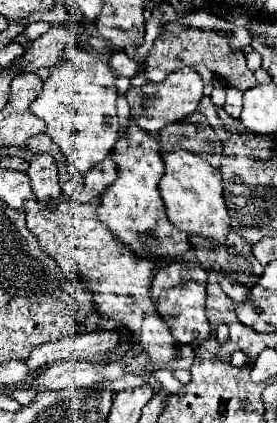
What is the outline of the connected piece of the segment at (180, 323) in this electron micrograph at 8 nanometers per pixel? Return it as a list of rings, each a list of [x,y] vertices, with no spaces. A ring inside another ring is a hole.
[[[169,262],[157,270],[151,282],[151,298],[155,300],[157,312],[165,318],[173,338],[181,344],[191,344],[195,340],[203,342],[211,336],[211,328],[205,318],[205,286],[207,272],[195,262]]]

